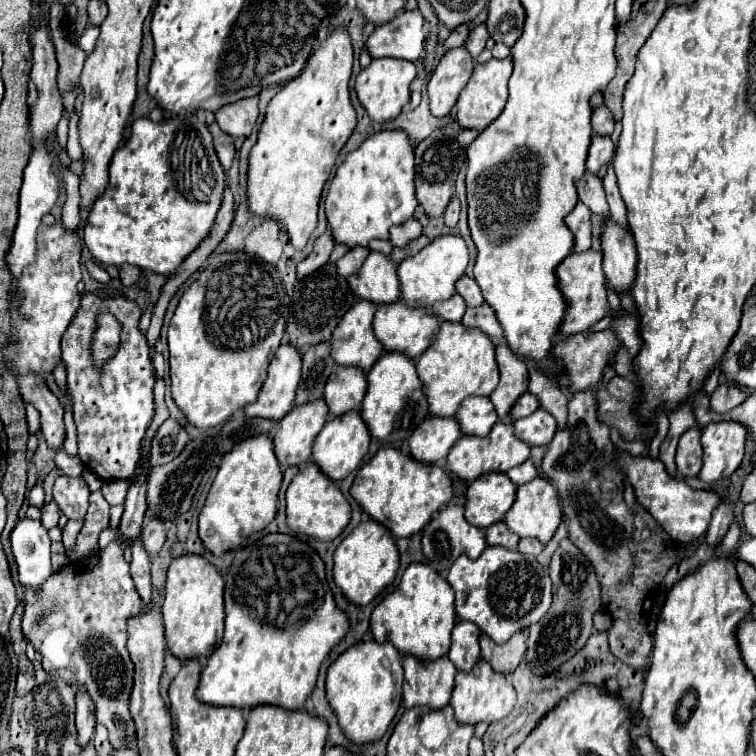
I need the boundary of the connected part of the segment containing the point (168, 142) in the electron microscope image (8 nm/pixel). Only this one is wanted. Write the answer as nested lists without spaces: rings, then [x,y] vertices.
[[[181,113],[159,123],[147,117],[135,119],[129,141],[121,145],[111,159],[109,187],[93,203],[85,221],[85,245],[99,263],[117,267],[129,263],[151,273],[171,275],[209,235],[223,201],[223,191],[225,171],[219,165],[213,137],[195,113]]]

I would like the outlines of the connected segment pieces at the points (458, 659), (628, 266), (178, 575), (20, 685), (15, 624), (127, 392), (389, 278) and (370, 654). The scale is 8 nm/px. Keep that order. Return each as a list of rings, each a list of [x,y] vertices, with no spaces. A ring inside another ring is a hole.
[[[457,621],[457,625],[453,627],[449,659],[459,671],[471,671],[473,665],[481,659],[479,637],[479,627],[471,625],[469,621]]]
[[[607,221],[603,233],[603,271],[611,285],[611,289],[617,295],[627,293],[633,287],[635,281],[635,269],[637,269],[637,251],[635,241],[629,231],[621,229],[613,221]]]
[[[181,555],[167,571],[163,599],[163,627],[167,649],[179,659],[209,657],[223,637],[223,579],[203,555]]]
[[[19,655],[19,675],[17,675],[17,695],[27,695],[33,689],[35,675],[33,675],[33,663],[27,659],[27,655]]]
[[[20,597],[19,604],[16,607],[15,615],[11,619],[11,642],[23,641],[23,631],[21,631],[21,619],[23,619],[23,611],[25,611],[25,600]]]
[[[83,293],[81,305],[75,311],[75,315],[61,339],[61,353],[63,353],[65,371],[67,371],[67,387],[69,387],[71,405],[73,405],[73,413],[75,413],[75,425],[77,425],[79,459],[83,461],[85,467],[89,467],[103,481],[127,479],[133,475],[137,461],[139,461],[141,441],[143,441],[147,425],[153,417],[153,391],[151,389],[155,383],[155,375],[153,375],[153,365],[151,365],[151,357],[149,357],[147,337],[139,329],[139,319],[141,319],[141,311],[139,311],[137,303],[125,295],[101,299],[95,293]],[[101,313],[111,313],[121,323],[121,339],[119,339],[119,349],[115,351],[115,355],[109,357],[101,369],[97,369],[93,363],[93,357],[91,357],[91,341],[97,331],[97,317]]]
[[[371,251],[363,267],[349,277],[351,289],[373,303],[399,301],[399,279],[397,265],[383,253]]]
[[[373,639],[359,641],[351,645],[345,653],[341,653],[327,669],[327,699],[333,711],[337,713],[339,725],[343,733],[355,743],[371,743],[377,741],[389,727],[391,719],[395,717],[399,703],[401,703],[401,685],[403,685],[403,667],[401,667],[401,653],[389,641],[377,643]]]

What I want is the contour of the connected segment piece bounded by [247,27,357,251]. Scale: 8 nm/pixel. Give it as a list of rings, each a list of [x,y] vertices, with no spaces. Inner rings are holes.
[[[339,27],[313,53],[299,77],[287,81],[283,89],[271,99],[265,121],[259,129],[259,139],[249,153],[247,169],[247,203],[249,213],[275,221],[287,235],[295,249],[305,249],[309,235],[317,227],[317,209],[323,185],[331,175],[337,155],[357,125],[355,109],[349,99],[349,77],[353,69],[353,49],[349,35]]]

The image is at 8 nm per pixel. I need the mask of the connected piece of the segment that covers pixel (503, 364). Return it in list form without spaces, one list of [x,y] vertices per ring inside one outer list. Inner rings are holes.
[[[497,343],[495,351],[497,351],[499,371],[501,371],[501,381],[497,389],[489,395],[489,399],[495,405],[499,419],[507,419],[515,401],[527,391],[529,371],[525,363],[507,349],[505,343]]]

